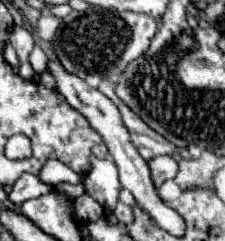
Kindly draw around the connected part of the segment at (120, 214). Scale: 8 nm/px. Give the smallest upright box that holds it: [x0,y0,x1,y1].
[114,202,134,224]

